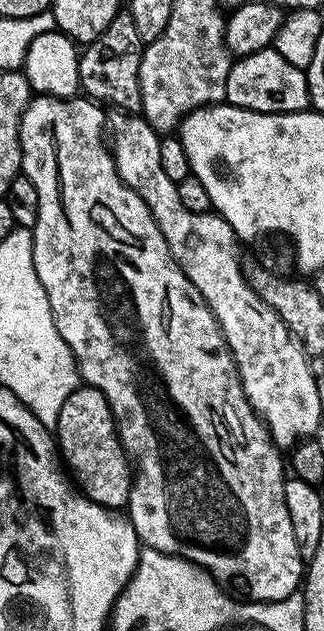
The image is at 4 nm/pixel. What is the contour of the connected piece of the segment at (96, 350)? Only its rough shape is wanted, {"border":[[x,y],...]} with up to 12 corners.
{"border":[[38,95],[36,275],[134,464],[139,542],[299,592],[283,454],[120,179]]}

